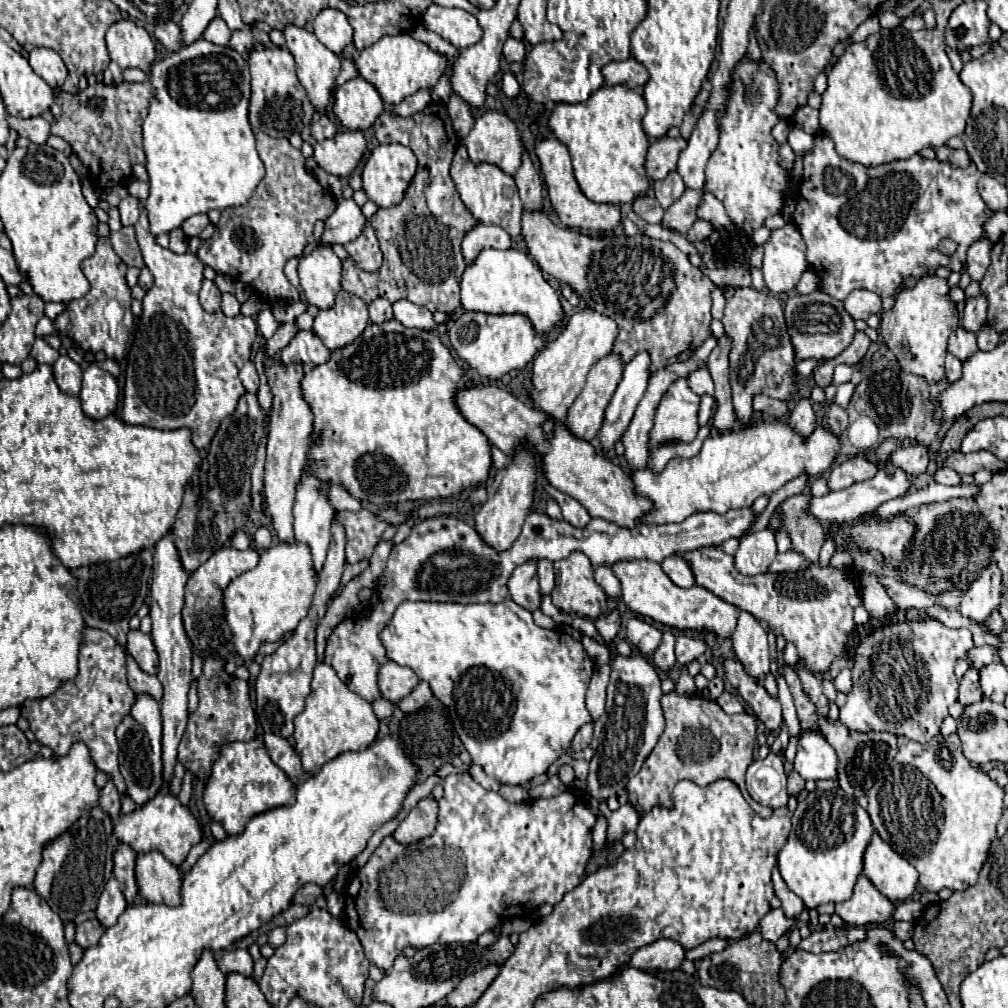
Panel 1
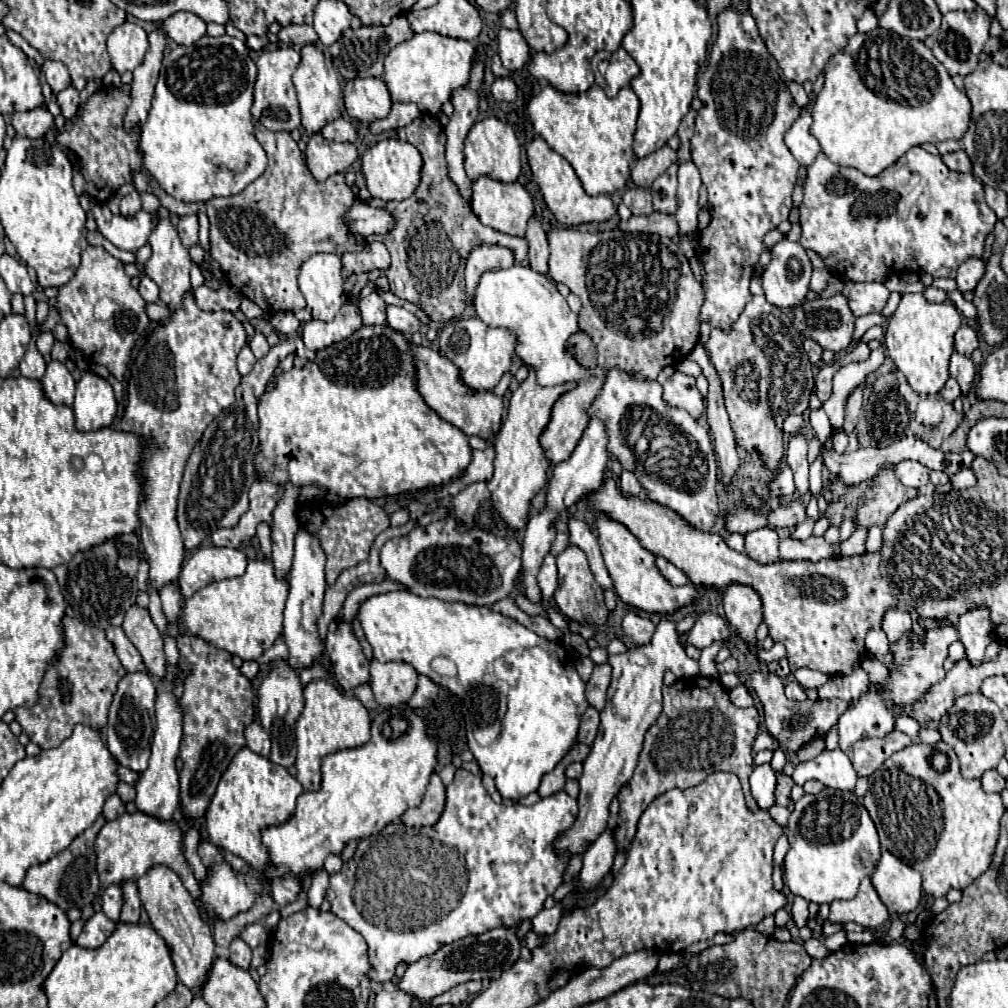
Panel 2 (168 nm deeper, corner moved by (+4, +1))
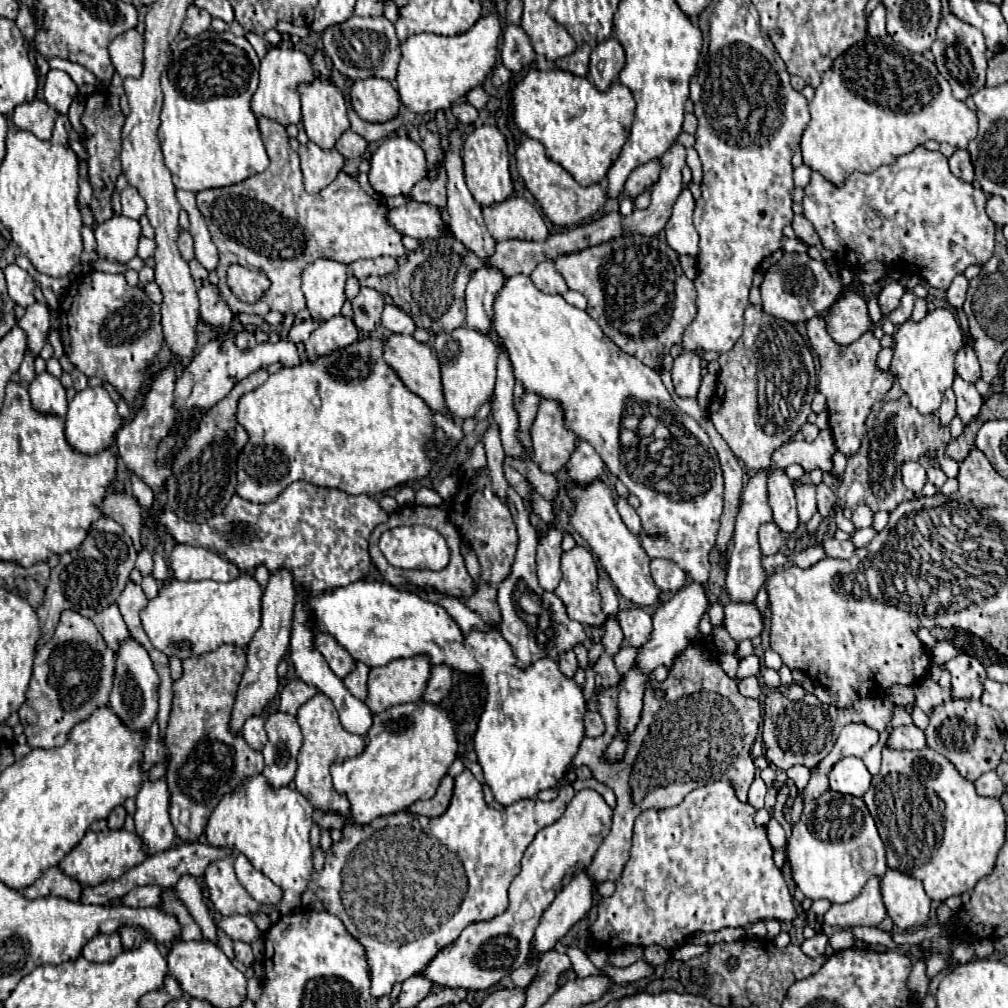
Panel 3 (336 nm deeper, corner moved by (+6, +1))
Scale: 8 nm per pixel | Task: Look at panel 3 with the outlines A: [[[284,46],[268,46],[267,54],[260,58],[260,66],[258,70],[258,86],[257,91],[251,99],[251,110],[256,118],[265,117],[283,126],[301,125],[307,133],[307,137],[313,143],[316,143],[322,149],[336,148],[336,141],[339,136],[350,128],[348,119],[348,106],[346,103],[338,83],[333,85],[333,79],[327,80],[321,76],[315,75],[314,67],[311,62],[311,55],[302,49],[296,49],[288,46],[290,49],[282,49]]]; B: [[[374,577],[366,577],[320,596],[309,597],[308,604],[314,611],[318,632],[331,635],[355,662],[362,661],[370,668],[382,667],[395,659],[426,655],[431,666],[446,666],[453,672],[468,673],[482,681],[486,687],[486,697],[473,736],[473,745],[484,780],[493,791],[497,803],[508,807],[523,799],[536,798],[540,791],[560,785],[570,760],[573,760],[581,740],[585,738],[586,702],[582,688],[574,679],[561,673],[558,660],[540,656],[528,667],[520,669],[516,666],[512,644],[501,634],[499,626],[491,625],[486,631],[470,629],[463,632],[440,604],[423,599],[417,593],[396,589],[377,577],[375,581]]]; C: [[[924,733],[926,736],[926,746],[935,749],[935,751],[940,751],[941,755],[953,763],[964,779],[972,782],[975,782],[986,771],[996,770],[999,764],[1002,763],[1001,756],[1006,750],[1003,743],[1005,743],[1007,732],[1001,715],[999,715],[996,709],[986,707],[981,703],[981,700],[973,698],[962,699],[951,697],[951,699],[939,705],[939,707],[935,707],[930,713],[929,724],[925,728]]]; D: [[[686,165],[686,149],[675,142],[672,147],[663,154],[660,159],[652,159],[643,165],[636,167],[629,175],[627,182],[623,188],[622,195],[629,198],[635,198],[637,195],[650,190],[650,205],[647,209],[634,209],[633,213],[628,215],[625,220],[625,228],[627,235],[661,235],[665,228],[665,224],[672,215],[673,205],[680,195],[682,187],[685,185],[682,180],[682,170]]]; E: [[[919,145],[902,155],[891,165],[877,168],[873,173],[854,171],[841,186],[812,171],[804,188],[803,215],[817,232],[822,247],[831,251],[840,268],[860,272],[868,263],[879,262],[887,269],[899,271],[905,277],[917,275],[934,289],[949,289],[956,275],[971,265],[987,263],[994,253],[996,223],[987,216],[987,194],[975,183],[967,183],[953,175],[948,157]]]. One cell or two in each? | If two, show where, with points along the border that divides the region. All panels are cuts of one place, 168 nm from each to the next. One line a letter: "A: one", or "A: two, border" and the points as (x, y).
A: two, border (315, 75), (308, 81), (302, 82), (297, 88), (301, 124)
B: one
C: one
D: two, border (660, 159), (660, 173), (650, 189)
E: one

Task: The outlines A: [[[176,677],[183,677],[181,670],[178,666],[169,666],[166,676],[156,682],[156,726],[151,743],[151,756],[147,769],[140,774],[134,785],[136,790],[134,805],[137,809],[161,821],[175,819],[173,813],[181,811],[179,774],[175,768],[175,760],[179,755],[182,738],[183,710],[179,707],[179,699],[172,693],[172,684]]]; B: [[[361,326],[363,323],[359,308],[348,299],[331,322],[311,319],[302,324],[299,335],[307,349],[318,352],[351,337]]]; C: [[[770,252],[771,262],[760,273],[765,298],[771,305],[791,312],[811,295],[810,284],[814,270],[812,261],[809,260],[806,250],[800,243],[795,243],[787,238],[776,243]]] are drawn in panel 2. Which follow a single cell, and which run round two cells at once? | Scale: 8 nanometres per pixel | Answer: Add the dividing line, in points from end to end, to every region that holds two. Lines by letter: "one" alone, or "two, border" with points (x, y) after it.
A: one
B: one
C: one

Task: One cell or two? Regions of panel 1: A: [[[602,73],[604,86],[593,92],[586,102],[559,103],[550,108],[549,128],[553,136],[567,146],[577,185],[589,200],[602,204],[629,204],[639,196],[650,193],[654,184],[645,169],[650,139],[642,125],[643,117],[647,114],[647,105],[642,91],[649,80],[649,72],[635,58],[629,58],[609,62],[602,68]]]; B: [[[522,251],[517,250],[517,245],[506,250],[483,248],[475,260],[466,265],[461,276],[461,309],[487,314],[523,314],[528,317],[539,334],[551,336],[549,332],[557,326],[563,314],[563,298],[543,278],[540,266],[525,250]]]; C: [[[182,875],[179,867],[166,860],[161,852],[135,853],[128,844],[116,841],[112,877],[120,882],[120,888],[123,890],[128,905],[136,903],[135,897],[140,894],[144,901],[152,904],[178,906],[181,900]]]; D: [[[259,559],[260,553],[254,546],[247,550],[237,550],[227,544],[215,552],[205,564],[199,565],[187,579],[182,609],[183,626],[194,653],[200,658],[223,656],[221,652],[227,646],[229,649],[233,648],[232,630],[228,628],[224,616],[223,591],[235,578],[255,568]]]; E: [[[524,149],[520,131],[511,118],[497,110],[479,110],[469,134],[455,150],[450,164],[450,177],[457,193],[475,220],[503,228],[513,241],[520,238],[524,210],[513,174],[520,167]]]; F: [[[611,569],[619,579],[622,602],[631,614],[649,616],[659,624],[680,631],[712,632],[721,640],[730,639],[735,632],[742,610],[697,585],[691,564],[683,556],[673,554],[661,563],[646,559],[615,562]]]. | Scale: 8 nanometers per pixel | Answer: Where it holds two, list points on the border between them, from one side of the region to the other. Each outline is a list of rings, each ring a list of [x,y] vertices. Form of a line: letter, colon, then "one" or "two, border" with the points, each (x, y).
A: two, border (604, 85), (621, 83), (641, 93)
B: one
C: two, border (136, 853), (134, 877), (138, 893)
D: one
E: two, border (461, 145), (472, 161), (494, 163), (512, 175)
F: two, border (661, 563), (660, 566), (664, 573), (680, 587), (686, 588), (695, 584)

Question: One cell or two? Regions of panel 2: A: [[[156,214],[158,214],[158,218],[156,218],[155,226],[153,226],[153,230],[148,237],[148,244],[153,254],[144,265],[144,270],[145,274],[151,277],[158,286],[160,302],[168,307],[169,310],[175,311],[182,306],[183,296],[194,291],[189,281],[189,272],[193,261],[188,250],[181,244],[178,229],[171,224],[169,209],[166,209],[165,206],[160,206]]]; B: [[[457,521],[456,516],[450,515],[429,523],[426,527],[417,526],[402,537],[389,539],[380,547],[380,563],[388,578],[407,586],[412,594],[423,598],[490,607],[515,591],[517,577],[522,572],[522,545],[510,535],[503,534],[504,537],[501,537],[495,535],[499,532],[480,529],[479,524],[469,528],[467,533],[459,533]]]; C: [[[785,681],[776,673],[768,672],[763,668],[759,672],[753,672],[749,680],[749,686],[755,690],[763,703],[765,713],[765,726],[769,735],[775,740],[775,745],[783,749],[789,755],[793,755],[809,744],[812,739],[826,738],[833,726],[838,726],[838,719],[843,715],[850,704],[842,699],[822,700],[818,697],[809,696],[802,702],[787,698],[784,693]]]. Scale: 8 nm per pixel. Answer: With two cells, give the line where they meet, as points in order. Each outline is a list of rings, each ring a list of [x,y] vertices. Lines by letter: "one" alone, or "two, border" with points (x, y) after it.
A: one
B: one
C: one

